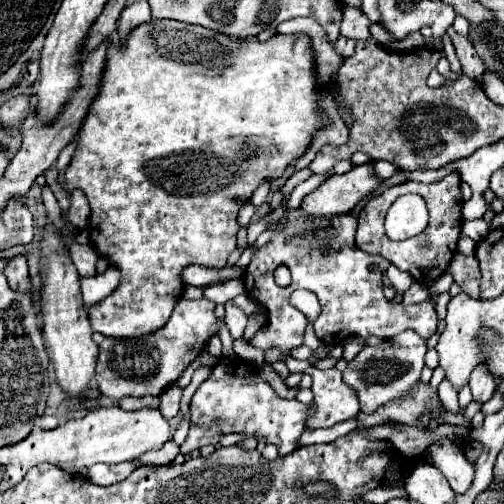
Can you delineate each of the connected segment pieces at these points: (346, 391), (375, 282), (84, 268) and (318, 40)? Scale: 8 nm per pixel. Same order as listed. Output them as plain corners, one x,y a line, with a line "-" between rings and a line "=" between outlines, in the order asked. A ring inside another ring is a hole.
308,366
304,372
308,372
314,380
312,404
316,406
316,412
306,422
308,430
330,428
338,422
354,418
360,412
356,394
346,384
342,384
340,370
336,370
336,368
318,370
314,366
=
300,208
284,210
282,214
282,230
274,232
268,244
256,248
252,252
250,266
246,268
248,274
254,276
254,286
258,288
258,302
268,310
268,326
260,330
250,344
260,350
268,350
272,346
282,348
284,356
290,356
292,348
304,344
304,330
308,326
308,318
290,306
288,298
296,288
312,290
320,304
322,312
314,322
314,332
320,342
334,344
348,336
378,336
378,338
392,338
398,332
414,330
418,336
428,340
436,332
438,318
432,300
424,300
414,306
390,304
384,298
380,278
386,268
386,260
378,254
366,254
356,248
354,234
358,228
358,218
352,214
336,214
336,216
320,216
310,218
-
284,264
290,268
292,286
280,288
274,282
274,270
=
72,242
70,244
70,256
72,256
72,262
78,268
80,276
94,276
96,274
98,254
94,252
94,248
90,244
=
294,18
288,22
282,22
276,28
278,34
308,34
312,40
312,48
316,54
316,72
318,72
318,82
328,84
336,78
340,66
344,64
344,56
334,48
334,42
328,40
326,30
316,22
316,20
304,20
304,18

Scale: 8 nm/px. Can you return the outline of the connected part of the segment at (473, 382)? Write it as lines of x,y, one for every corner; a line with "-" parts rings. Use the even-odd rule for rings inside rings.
478,364
478,366
472,370
468,384
470,384
470,388
472,388
474,400
478,400
478,402
490,400
492,394
494,394
494,390
496,390
496,386
498,386
496,378
492,376
492,372
488,370
486,364

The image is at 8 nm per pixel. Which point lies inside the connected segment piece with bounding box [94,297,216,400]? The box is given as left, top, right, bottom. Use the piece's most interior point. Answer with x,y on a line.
145,366

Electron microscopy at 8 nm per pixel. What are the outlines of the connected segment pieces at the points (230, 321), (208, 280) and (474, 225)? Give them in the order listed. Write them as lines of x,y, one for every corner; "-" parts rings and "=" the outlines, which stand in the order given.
228,300
224,306
226,306
226,324
230,328
230,334
234,340
238,340
238,338
242,338
248,316
232,300
=
186,266
182,270
182,280
186,284
192,284
192,286
210,286
210,284
218,284
218,282
224,282
226,278
242,278
242,272
236,270
236,268
200,268
200,266
=
483,218
462,222
461,234
472,238
476,243
483,240
489,232
489,225

